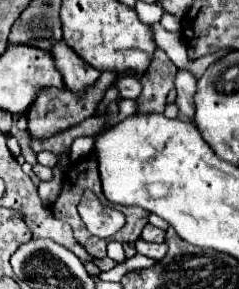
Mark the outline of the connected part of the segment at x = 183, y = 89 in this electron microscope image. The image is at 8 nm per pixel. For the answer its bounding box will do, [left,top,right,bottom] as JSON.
[175,70,197,118]

